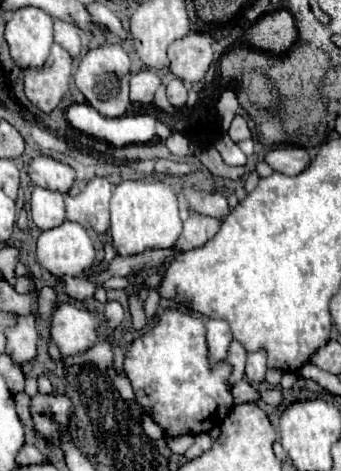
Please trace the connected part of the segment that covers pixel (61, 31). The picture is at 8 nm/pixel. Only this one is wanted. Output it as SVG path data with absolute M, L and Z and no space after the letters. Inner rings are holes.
M53 18L53 28L55 28L55 42L61 44L73 58L79 56L81 52L81 28L71 22L63 22Z

